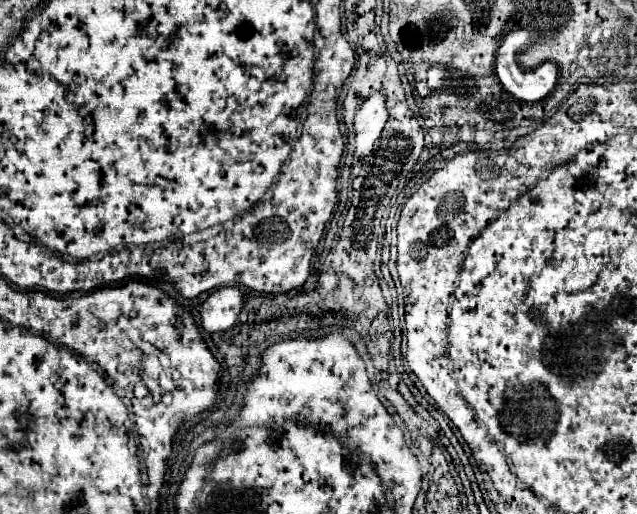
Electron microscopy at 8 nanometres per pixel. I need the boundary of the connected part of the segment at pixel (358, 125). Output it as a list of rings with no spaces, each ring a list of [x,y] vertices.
[[[384,90],[374,92],[364,100],[354,116],[354,130],[356,130],[356,152],[354,158],[366,158],[380,138],[380,132],[388,120],[386,110],[386,94]]]

